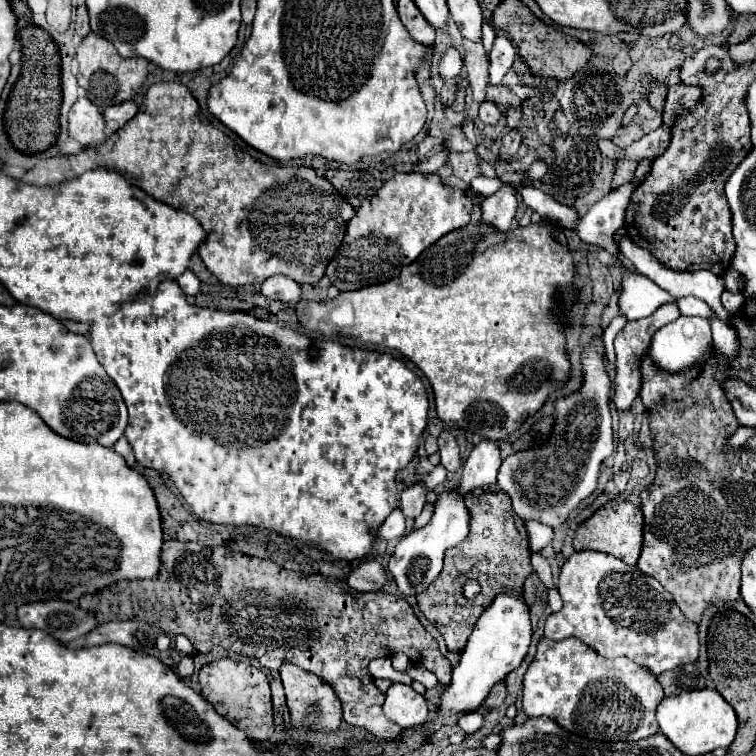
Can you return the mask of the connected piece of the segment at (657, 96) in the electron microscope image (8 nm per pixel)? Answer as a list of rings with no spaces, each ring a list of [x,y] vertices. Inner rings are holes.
[[[657,85],[657,87],[653,87],[653,89],[649,91],[649,103],[651,103],[655,109],[663,111],[663,107],[665,107],[665,95],[667,95],[667,87],[665,87],[665,85]]]

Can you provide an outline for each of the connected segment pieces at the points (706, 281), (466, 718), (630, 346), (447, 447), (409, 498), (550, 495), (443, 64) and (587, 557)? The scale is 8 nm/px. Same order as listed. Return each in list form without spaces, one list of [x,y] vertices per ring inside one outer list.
[[[621,237],[621,253],[637,269],[641,269],[641,273],[645,273],[651,281],[655,281],[661,289],[671,293],[675,299],[697,297],[697,299],[703,299],[715,313],[717,313],[717,309],[725,309],[721,305],[721,293],[725,291],[725,287],[721,285],[723,277],[717,277],[715,273],[709,273],[709,271],[673,271],[673,269],[665,269],[665,265],[661,265],[651,253],[645,253],[645,249],[639,249],[639,245],[633,245],[633,241],[629,241],[629,237]]]
[[[475,711],[475,713],[467,713],[467,715],[463,715],[463,717],[457,721],[457,725],[459,725],[467,735],[479,731],[479,729],[483,727],[483,723],[485,723],[485,719],[483,719],[483,715],[477,713],[477,711]]]
[[[671,305],[671,309],[667,309],[667,313],[653,313],[641,321],[629,321],[615,337],[615,353],[617,353],[617,373],[615,373],[615,381],[613,381],[613,403],[617,411],[627,411],[633,401],[639,397],[639,389],[641,389],[641,373],[639,373],[639,365],[641,365],[641,357],[647,353],[651,337],[657,329],[661,329],[663,325],[675,321],[679,317],[679,309],[677,305]]]
[[[443,431],[439,435],[439,453],[441,453],[441,465],[447,471],[457,471],[461,467],[461,455],[459,455],[459,445],[455,437],[449,431]]]
[[[411,485],[411,487],[407,487],[407,489],[401,493],[401,497],[399,497],[399,509],[403,511],[405,519],[415,519],[415,517],[419,517],[425,501],[427,501],[427,499],[425,499],[423,487]]]
[[[599,339],[583,349],[583,387],[555,403],[555,433],[541,449],[509,455],[499,469],[499,487],[511,497],[515,513],[523,519],[537,519],[549,527],[559,527],[569,513],[597,487],[599,465],[613,453],[613,429],[609,413],[611,381],[603,363],[605,347]]]
[[[447,47],[439,59],[439,75],[445,83],[453,83],[463,67],[463,57],[455,47]]]
[[[577,551],[561,567],[557,587],[563,609],[547,617],[547,639],[577,637],[601,657],[615,659],[623,655],[651,669],[655,675],[697,661],[697,625],[681,613],[673,595],[659,581],[637,567],[629,567],[621,559],[601,551]]]

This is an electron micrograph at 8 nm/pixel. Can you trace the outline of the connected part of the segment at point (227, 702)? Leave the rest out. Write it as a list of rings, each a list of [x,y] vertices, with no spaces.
[[[219,659],[213,661],[199,671],[199,683],[201,683],[201,695],[213,705],[213,709],[249,733],[253,741],[265,741],[273,733],[273,709],[271,709],[271,691],[269,691],[269,681],[267,675],[241,661],[233,659]]]

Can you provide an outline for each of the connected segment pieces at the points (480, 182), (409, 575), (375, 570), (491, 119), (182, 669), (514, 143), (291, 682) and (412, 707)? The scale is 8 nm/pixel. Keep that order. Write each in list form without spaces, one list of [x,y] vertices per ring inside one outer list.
[[[479,176],[471,181],[471,187],[485,197],[497,192],[502,185],[503,182],[497,177]]]
[[[453,491],[441,493],[439,499],[435,501],[433,519],[425,527],[409,531],[395,545],[395,551],[389,559],[389,571],[397,583],[397,589],[407,597],[423,593],[425,587],[441,573],[445,551],[461,543],[467,537],[467,533],[469,533],[469,511],[465,511],[463,497],[457,497],[457,493]]]
[[[365,561],[359,567],[355,567],[347,577],[345,583],[355,589],[355,591],[379,591],[385,585],[387,577],[385,571],[381,567],[381,563],[377,561]]]
[[[485,101],[485,103],[479,107],[479,119],[481,119],[485,125],[495,125],[495,123],[501,119],[501,109],[497,107],[497,103]]]
[[[183,655],[181,661],[179,661],[179,665],[177,665],[177,669],[179,669],[179,675],[181,675],[181,677],[191,677],[193,671],[195,671],[193,657],[191,657],[191,655]]]
[[[519,129],[507,131],[507,133],[503,135],[503,141],[501,141],[499,161],[507,161],[509,157],[513,157],[513,155],[519,151],[519,145],[521,145],[521,133],[519,133]]]
[[[283,665],[281,667],[281,679],[285,685],[285,695],[287,695],[287,707],[291,713],[291,725],[295,729],[315,729],[315,731],[325,731],[331,733],[339,729],[343,717],[341,717],[341,703],[337,701],[337,695],[325,681],[319,677],[313,677],[311,673],[305,673],[303,669],[295,665]]]
[[[393,683],[385,693],[383,713],[387,719],[395,721],[401,729],[417,727],[429,719],[427,701],[423,695],[415,693],[409,685]]]

